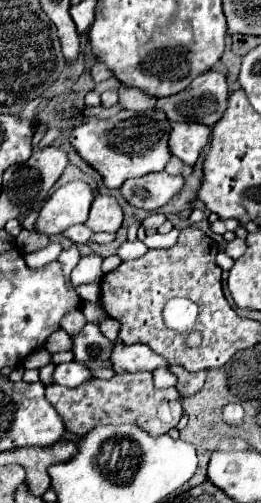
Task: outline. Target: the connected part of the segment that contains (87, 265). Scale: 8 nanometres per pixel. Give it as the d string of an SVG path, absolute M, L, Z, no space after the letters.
M98 255L80 257L78 265L72 269L72 283L74 285L100 283L100 265L102 265L102 257Z

